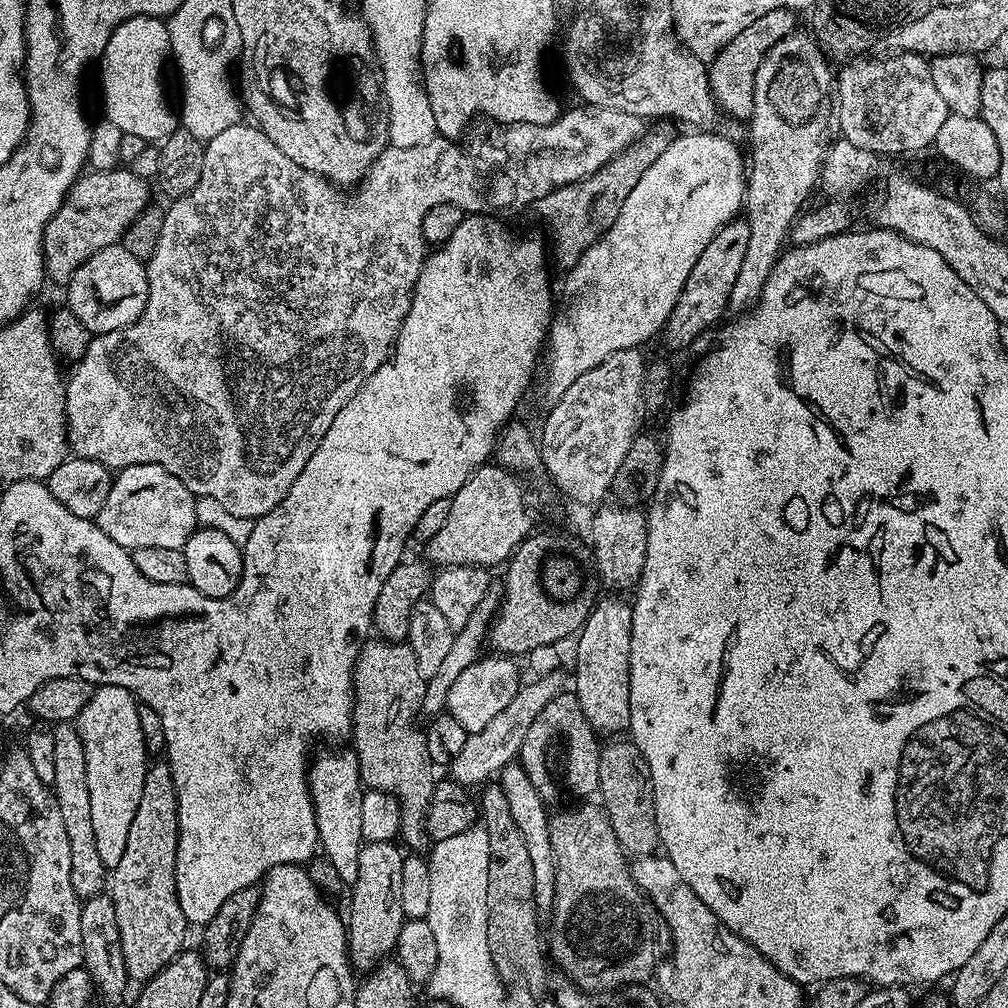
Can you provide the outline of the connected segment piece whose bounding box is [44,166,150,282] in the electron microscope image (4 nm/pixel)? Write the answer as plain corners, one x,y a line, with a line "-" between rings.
117,166
111,172
89,171
81,175
79,180
75,180
72,189
68,191
68,199
62,202
62,206
44,228
44,270
47,279
67,282
74,270
78,270
82,262
98,254
98,250
106,250
106,246
121,243
130,222
134,222
134,218
138,218
138,214
142,214
142,210
149,207
148,186
150,184
147,179
136,177
124,166

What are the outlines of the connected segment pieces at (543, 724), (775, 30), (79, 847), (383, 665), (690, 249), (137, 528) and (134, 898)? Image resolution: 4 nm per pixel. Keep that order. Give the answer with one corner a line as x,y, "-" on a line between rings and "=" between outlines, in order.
575,691
560,692
538,714
522,742
518,763
526,770
530,782
534,782
534,790
538,790
545,804
564,806
597,795
602,744
596,740
599,740
598,734
586,722
=
791,8
770,10
770,14
762,14
758,22
750,22
746,30
737,39
733,40
716,56
712,57
708,68
708,85
712,95
716,98
719,111
736,120
751,121
754,110
754,78
756,68
762,62
770,46
777,44
783,36
788,36
797,31
797,13
=
71,723
58,724
52,728
54,734
54,789
58,811
66,825
66,838
70,838
70,874
77,896
87,898
103,893
106,888
106,869
102,858
98,858
98,846
94,842
94,821
90,815
90,782
86,782
86,752
82,746
80,733
=
369,638
364,641
364,648
360,651
360,657
356,659
356,666
352,670
352,730
350,733
350,739
353,740
356,745
354,745
354,751
356,757
358,758
358,766
360,767
360,778
361,781
369,789
378,792
389,792
396,800
400,801
400,836
402,837
403,843
409,844
409,849
416,850
419,844
427,845
429,843
428,839
428,829
426,827
426,821
428,818
428,809
432,802
432,795
436,789
438,783
438,772
437,765
433,764
430,754
426,750
426,738
424,737
424,732
421,729
416,729
416,715
419,717
421,715
422,709
424,707
424,685
426,683
425,676
418,670
418,658
414,658
414,650
412,645
407,642
401,642
398,640
386,640
383,638
=
688,130
685,136
677,135
674,140
666,146
666,150
646,170
646,174
639,179
634,190
627,195
622,208
618,213
618,218
614,224
606,230
600,240
594,242
584,254
579,258
579,262
573,268
567,271
568,281
564,284
564,316
557,315
553,319
546,333
546,356
548,352
548,365
544,368
544,396
547,403
553,404
560,400
586,370
594,370
598,362
606,362
610,354
618,354
618,350
627,348
640,348
644,343
654,337
661,331
661,328
670,318
671,311
674,310
675,303
678,302
678,296
682,293
683,284
693,270
694,264
698,261
699,255
710,245
710,242
719,231
722,230
732,220
741,215
742,209
746,204
746,160
740,157
740,152
724,136
715,136
717,133
712,130
=
135,464
115,473
110,494
94,518
96,525
118,546
135,550
142,546
183,549
196,531
196,497
174,474
157,464
=
167,762
149,763
142,782
142,798
138,802
138,810
134,810
134,822
130,822
130,835
126,837
126,850
122,859
110,870
110,895
114,911
118,913
118,934
122,934
122,958
133,981
146,982
162,971
185,947
184,939
190,931
176,893
176,843
179,833
178,798
172,768

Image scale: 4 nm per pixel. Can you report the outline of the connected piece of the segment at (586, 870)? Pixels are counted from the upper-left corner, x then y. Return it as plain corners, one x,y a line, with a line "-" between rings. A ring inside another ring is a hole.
584,802
557,812
560,813
557,816
555,813
548,822
556,863
556,896
550,909
552,929
546,932
551,963
555,967
557,964
571,983
589,994
604,994
626,984
651,981
658,963
656,935
662,932
660,913
634,882
629,857
615,836
605,809
599,803

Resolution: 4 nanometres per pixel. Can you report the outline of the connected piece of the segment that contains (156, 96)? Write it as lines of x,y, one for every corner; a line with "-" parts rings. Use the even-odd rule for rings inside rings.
140,15
127,19
117,26
106,44
106,50
100,56
100,86
104,102
104,118
122,130
124,134
137,135
149,143
158,144
180,126
177,113
168,108
160,82
162,66
171,53
171,29
169,25
157,16

